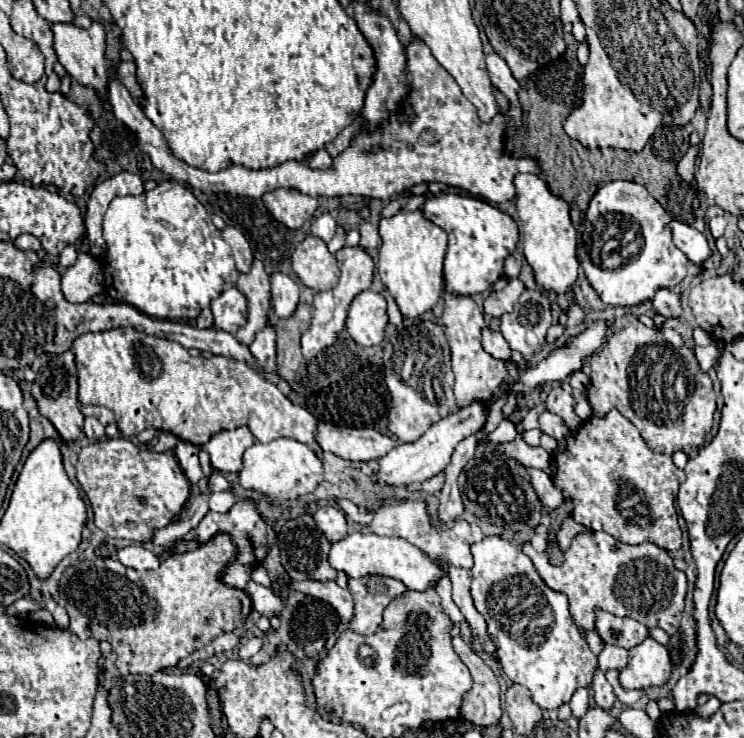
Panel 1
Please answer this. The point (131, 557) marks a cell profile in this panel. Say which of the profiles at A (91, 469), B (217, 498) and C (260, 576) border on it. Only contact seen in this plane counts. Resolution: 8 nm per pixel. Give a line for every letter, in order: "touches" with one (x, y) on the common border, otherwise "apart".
A: touches (141, 544)
B: apart
C: apart

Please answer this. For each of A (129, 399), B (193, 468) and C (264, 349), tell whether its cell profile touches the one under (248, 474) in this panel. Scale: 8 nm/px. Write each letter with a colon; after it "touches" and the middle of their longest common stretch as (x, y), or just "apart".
A: touches (285, 437)
B: apart
C: apart

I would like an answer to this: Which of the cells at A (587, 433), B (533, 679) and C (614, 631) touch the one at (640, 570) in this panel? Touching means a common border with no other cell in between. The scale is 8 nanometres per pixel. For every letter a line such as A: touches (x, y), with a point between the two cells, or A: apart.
A: touches (629, 543)
B: touches (552, 589)
C: touches (618, 616)

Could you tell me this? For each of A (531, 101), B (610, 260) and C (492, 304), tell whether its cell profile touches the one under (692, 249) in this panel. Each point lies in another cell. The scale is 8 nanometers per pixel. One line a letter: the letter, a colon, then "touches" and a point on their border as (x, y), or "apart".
A: touches (682, 221)
B: touches (675, 244)
C: apart

